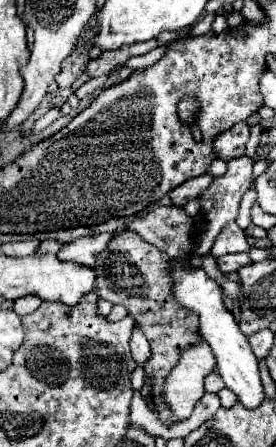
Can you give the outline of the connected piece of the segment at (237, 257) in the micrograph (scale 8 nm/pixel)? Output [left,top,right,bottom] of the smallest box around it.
[217,254,251,274]

